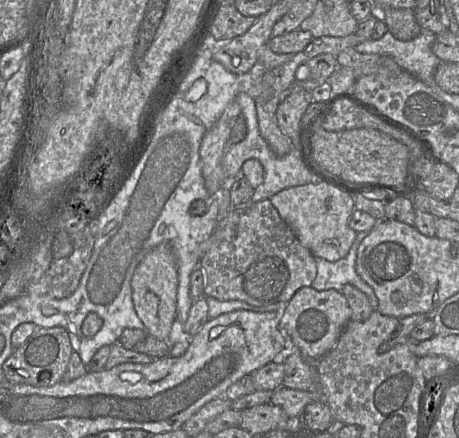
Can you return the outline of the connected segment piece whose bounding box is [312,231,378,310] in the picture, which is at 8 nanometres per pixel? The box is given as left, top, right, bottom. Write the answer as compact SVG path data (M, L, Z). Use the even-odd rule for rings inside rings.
M358 232L348 254L335 262L322 258L316 259L317 275L312 287L317 291L334 289L342 293L345 284L351 284L365 293L374 309L378 310L378 299L373 288L368 285L356 272L357 250L362 240L369 232Z

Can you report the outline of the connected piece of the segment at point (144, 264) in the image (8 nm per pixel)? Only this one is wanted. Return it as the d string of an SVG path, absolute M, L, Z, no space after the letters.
M160 244L142 258L131 278L133 306L147 334L168 341L177 315L177 288L178 273L175 256L169 244Z

